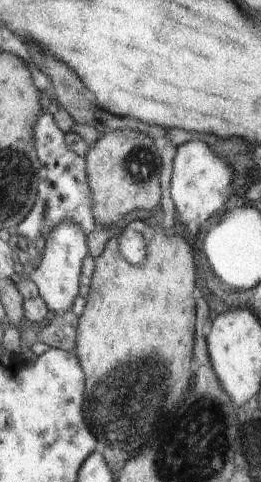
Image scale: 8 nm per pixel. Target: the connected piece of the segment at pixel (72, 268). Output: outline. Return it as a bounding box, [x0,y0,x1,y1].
[28,220,89,313]

